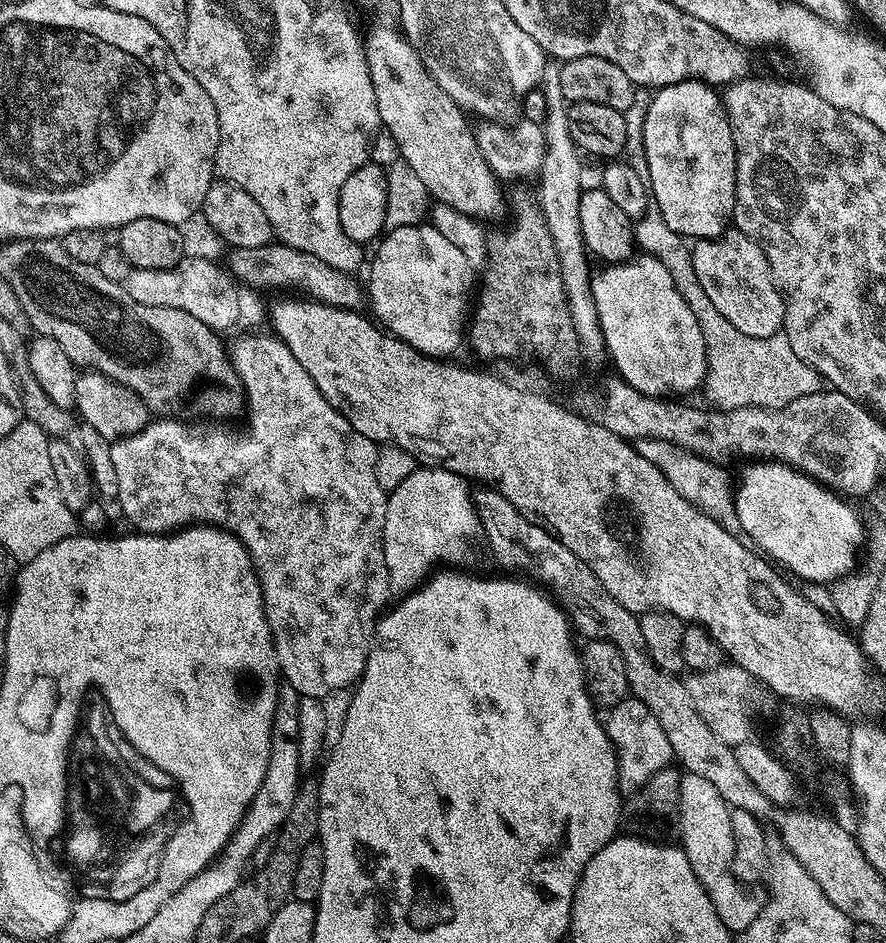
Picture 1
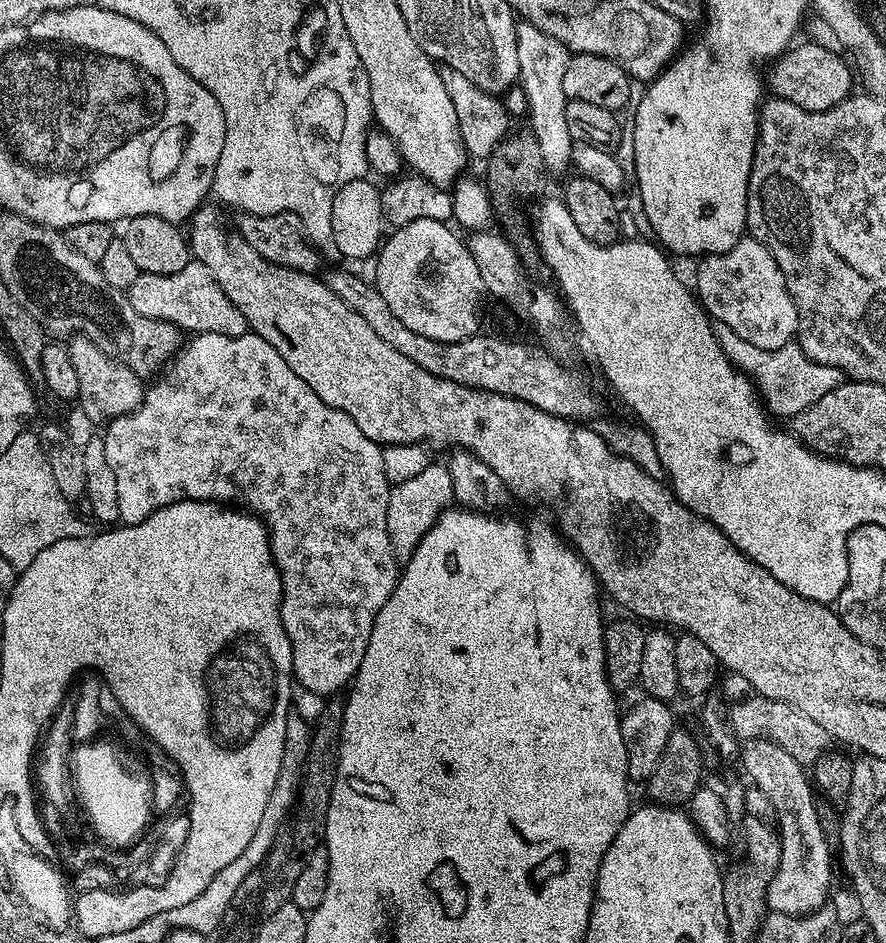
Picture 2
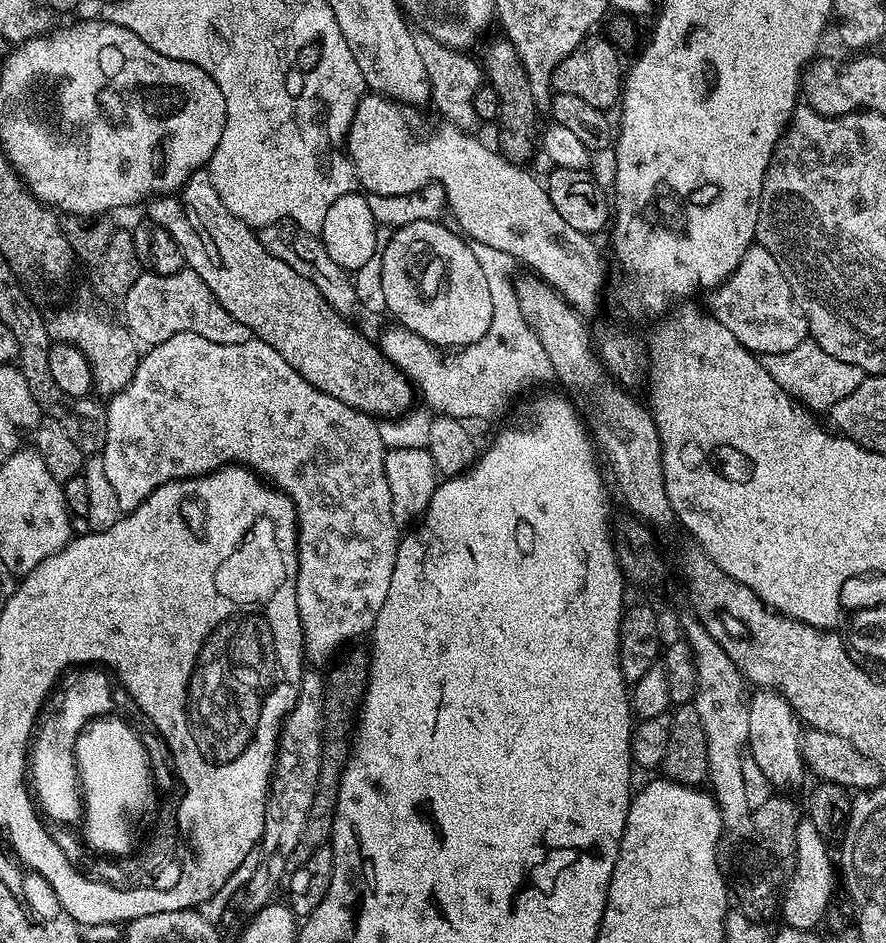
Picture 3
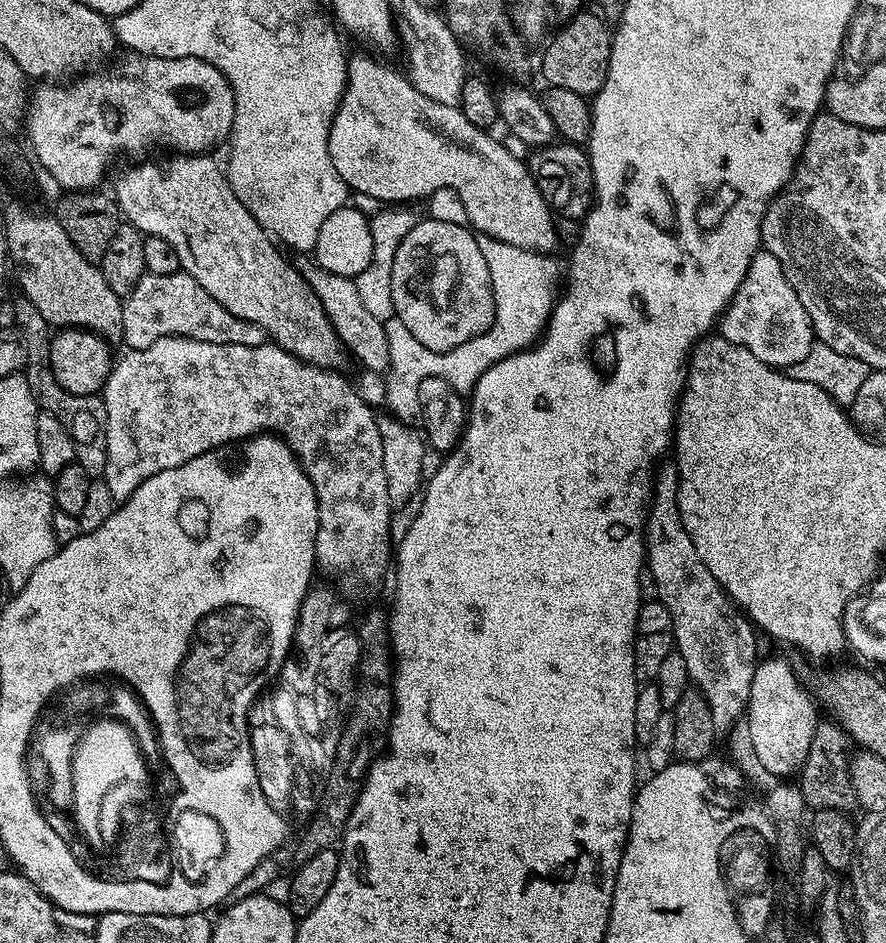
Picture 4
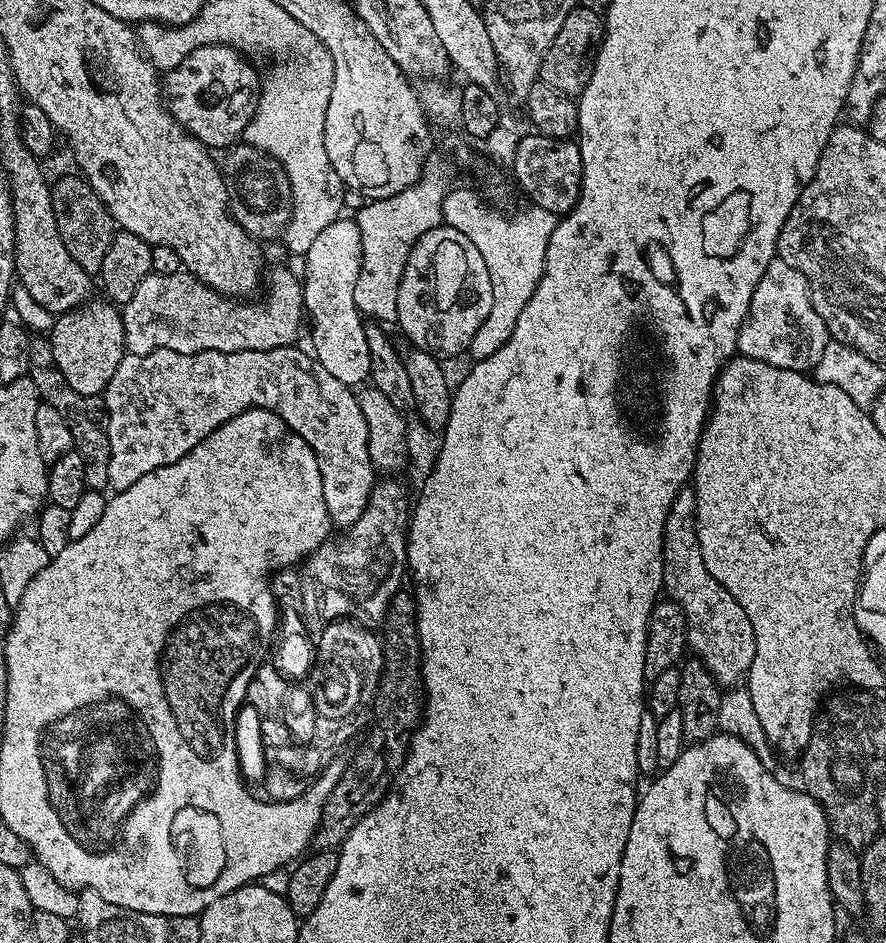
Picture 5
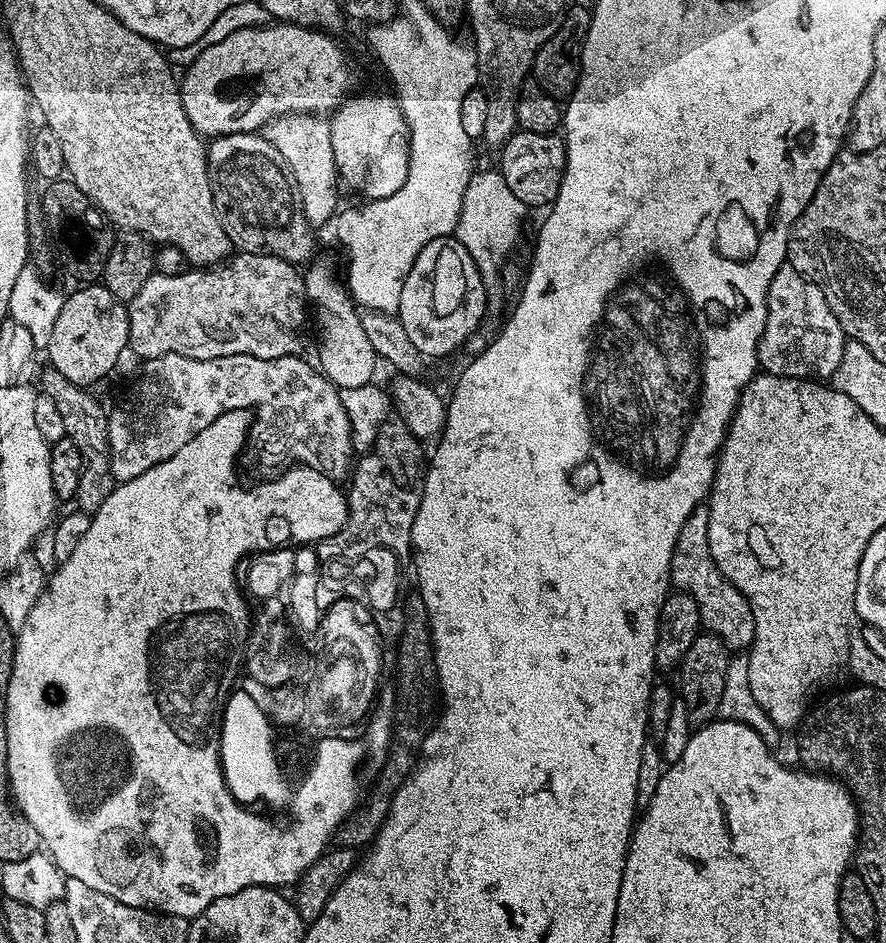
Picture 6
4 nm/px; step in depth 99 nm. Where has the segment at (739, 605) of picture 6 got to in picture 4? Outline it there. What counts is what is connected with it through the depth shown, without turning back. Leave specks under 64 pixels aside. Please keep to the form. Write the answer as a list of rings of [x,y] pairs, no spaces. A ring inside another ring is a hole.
[[[661,467],[654,484],[652,502],[644,526],[646,572],[656,583],[655,599],[670,610],[674,622],[674,648],[686,662],[689,681],[710,706],[711,718],[718,732],[729,731],[747,711],[750,698],[753,661],[748,661],[740,636],[728,621],[724,609],[726,597],[714,574],[706,570],[706,562],[698,558],[686,526],[682,526],[678,490],[680,485],[675,467]]]

